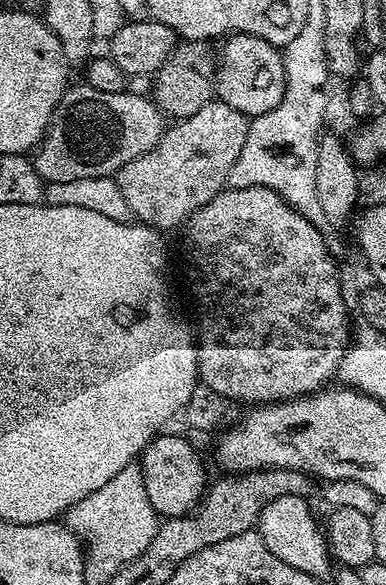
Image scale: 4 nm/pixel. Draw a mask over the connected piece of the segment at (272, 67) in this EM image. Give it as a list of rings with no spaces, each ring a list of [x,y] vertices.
[[[242,34],[232,35],[224,44],[227,45],[223,48],[223,56],[221,52],[215,73],[216,97],[248,118],[276,108],[283,100],[287,81],[282,51],[265,42],[265,38]]]

